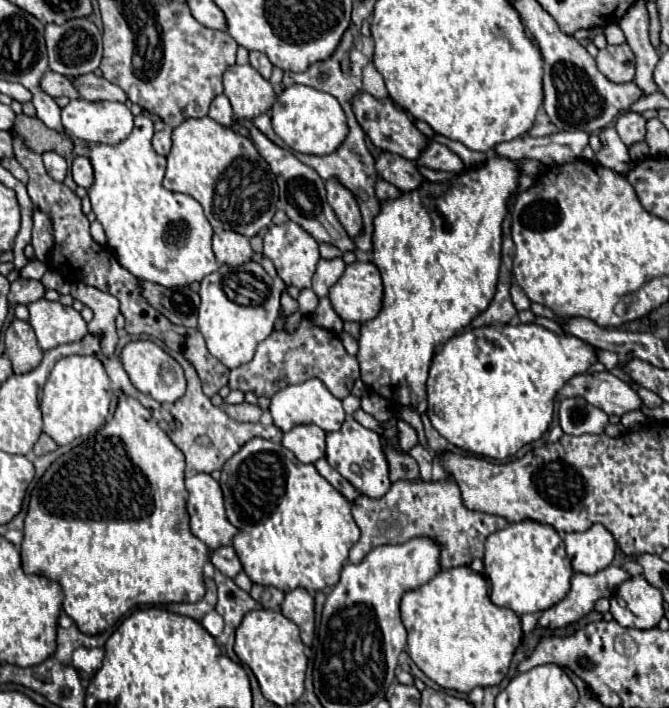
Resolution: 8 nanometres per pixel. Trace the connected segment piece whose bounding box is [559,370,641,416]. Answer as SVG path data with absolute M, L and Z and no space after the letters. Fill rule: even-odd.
M585 372L573 376L561 390L559 400L563 398L583 398L589 404L605 410L607 414L623 416L629 410L639 410L639 396L611 372Z

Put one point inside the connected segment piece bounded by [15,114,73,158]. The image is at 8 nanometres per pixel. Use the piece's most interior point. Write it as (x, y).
(37, 136)

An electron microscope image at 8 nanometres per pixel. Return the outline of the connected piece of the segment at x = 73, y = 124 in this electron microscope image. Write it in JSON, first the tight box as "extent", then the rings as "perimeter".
{"extent":[61,100,133,144],"perimeter":[[[71,100],[65,108],[61,108],[61,122],[69,136],[87,140],[91,144],[117,144],[129,136],[133,130],[133,114],[121,102],[87,102],[87,100]]]}

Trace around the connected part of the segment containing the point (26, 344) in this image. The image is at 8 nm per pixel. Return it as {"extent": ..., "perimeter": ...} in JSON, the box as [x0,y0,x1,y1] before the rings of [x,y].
{"extent":[5,320,43,374],"perimeter":[[[13,320],[5,332],[5,354],[13,364],[15,374],[31,372],[41,364],[43,350],[37,346],[35,332],[29,322]]]}

